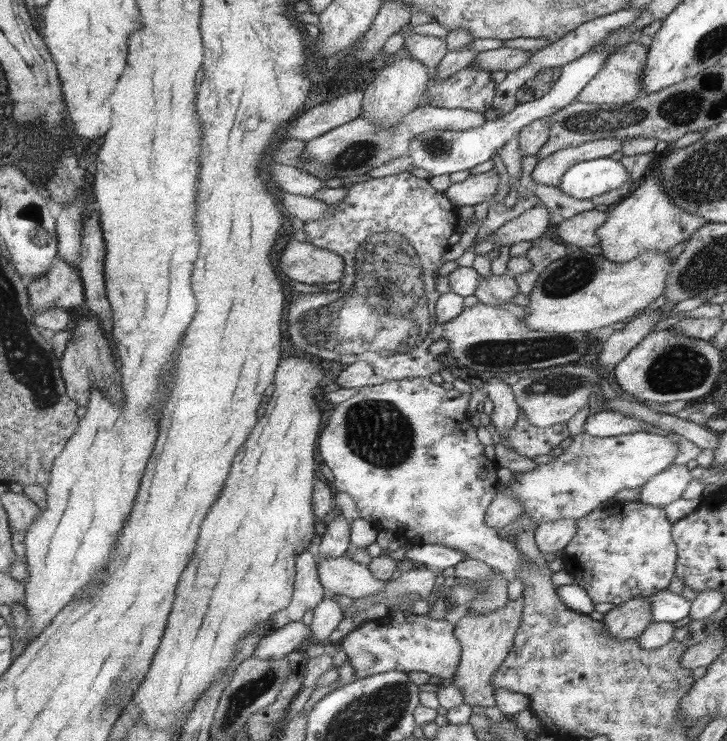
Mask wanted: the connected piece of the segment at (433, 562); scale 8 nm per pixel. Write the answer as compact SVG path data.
M410 544L405 553L406 558L414 564L420 566L430 566L438 569L440 572L450 566L456 566L462 562L467 556L458 549L454 550L449 546L440 546L435 544Z

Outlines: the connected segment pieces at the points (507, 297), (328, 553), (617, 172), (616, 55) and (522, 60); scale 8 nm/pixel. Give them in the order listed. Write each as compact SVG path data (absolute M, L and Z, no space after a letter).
M491 275L490 278L479 280L475 290L478 303L483 302L488 306L510 303L511 298L520 293L514 277L504 275Z
M341 514L338 515L337 518L334 518L328 524L328 529L321 536L322 542L319 544L319 558L345 555L351 545L350 535L349 520L346 520Z
M606 157L572 165L562 176L558 187L572 198L592 200L626 186L628 180L630 175L621 161Z
M637 39L626 46L618 48L606 55L601 69L596 76L577 94L576 101L590 104L622 104L632 102L642 94L641 74L648 60L649 48L642 46Z
M498 48L498 50L481 51L473 60L477 68L490 70L492 73L496 70L505 70L507 73L522 68L528 59L533 56L533 52L512 50L508 48Z

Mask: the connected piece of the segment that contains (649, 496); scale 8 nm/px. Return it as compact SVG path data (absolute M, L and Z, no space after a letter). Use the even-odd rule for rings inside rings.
M670 465L668 469L656 474L652 480L642 486L639 501L664 509L674 500L681 498L691 480L688 467Z

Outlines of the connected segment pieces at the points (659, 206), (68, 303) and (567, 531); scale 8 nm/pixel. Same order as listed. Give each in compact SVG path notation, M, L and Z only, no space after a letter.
M655 167L631 191L630 195L611 206L607 213L609 217L597 230L597 237L601 239L599 242L601 254L612 262L628 262L649 250L667 252L676 244L692 237L707 223L705 218L694 216L673 203L673 199L662 187L660 170Z
M58 257L52 268L38 278L34 278L28 286L31 310L46 310L47 308L60 308L69 310L85 302L83 282L76 266L70 266L65 260Z
M562 519L562 521L546 522L534 529L537 546L543 554L554 554L562 550L574 538L578 529L576 521Z

